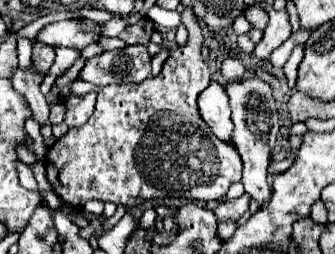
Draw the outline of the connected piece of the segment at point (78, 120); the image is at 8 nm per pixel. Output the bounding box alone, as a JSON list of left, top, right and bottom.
[60,86,96,126]

